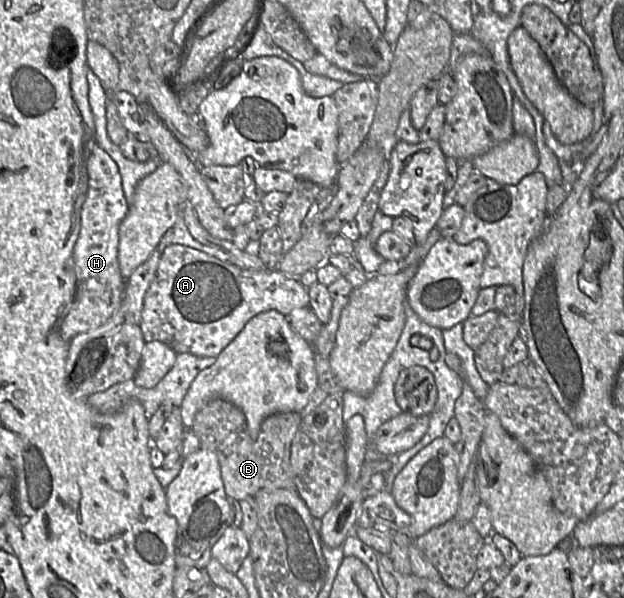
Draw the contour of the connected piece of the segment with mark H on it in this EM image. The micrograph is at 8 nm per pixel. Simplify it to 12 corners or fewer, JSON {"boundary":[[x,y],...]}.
{"boundary":[[94,144],[73,248],[66,342],[121,306],[119,226],[128,212],[115,161]]}

